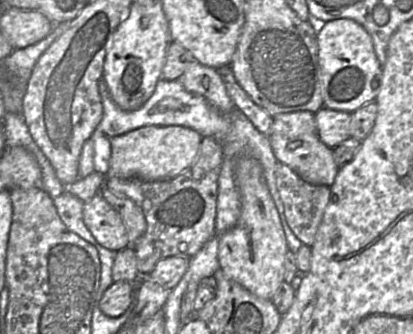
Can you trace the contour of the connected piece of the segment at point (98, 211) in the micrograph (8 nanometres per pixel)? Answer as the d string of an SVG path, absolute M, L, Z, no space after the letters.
M99 192L84 202L83 220L95 240L104 248L118 252L130 246L122 217Z

